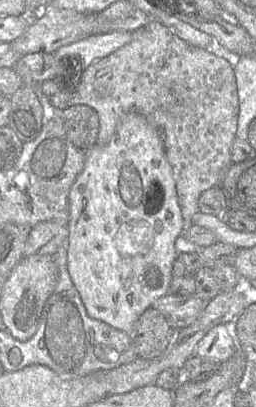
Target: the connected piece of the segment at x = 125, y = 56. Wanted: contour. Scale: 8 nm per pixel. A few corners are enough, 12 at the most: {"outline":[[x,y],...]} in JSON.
{"outline":[[160,22],[133,32],[76,85],[106,145],[122,117],[160,132],[182,217],[232,164],[232,64]]}

